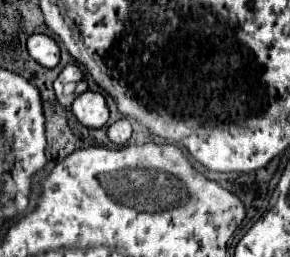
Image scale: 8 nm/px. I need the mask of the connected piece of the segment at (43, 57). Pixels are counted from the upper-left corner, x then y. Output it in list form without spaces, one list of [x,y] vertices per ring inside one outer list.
[[[33,34],[27,40],[29,56],[45,68],[55,68],[59,64],[59,46],[47,34]]]

